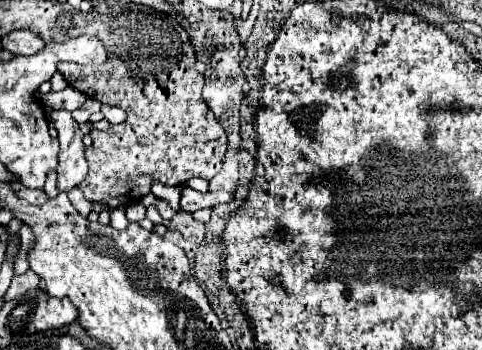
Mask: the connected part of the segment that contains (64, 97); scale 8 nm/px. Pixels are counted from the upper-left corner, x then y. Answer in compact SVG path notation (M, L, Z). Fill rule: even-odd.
M66 87L58 93L50 91L46 95L42 95L42 101L52 105L54 109L66 109L66 111L76 111L86 103L86 95L74 87Z

